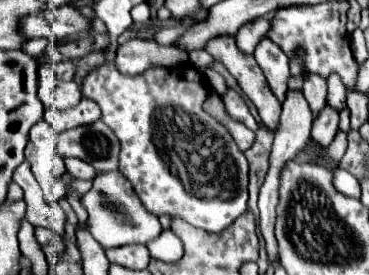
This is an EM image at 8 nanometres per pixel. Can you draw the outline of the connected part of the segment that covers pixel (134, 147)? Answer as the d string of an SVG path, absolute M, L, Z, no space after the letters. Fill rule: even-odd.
M102 64L86 76L82 94L100 106L104 124L108 124L120 140L120 172L130 180L148 212L154 212L154 216L168 214L182 218L206 232L222 232L246 212L248 162L228 130L202 110L210 90L198 70L192 68L190 76L190 68L150 68L142 76L124 76L114 64Z

